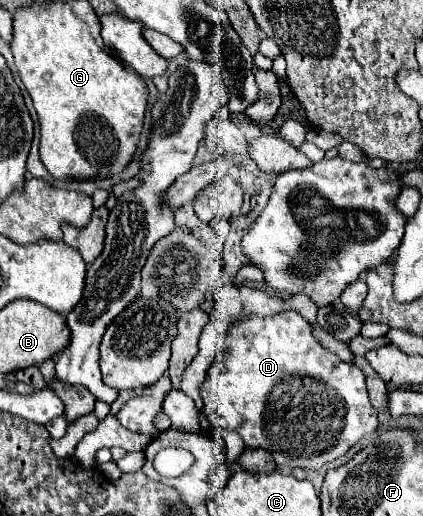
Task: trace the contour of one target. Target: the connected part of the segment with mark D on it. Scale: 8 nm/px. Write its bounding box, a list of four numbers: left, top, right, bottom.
[200,310,378,470]

